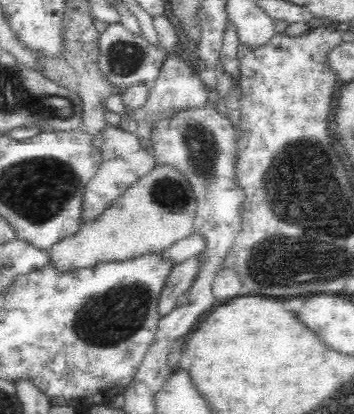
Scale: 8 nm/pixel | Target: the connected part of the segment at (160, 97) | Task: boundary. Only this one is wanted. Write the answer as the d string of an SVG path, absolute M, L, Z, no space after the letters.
M169 57L161 67L160 75L152 84L150 84L150 92L145 100L145 103L137 109L127 108L123 106L123 96L121 94L111 94L106 99L106 111L113 113L120 113L123 115L130 115L133 121L138 125L137 135L141 138L141 142L147 150L150 150L148 142L148 135L150 132L150 125L159 117L166 116L175 108L186 108L189 106L202 106L207 103L210 88L201 81L197 69L193 69L193 63L186 60L182 61L178 57Z

